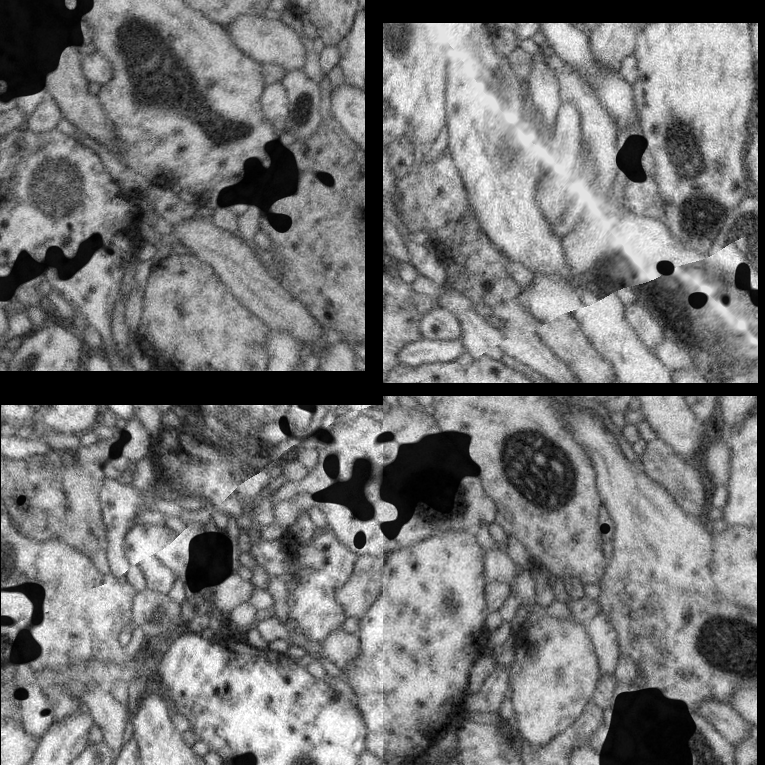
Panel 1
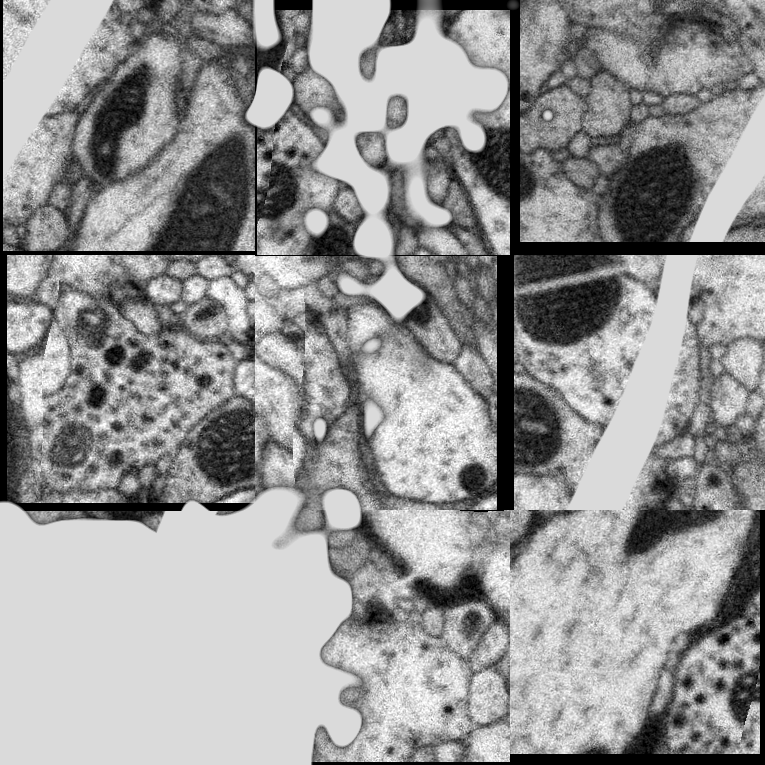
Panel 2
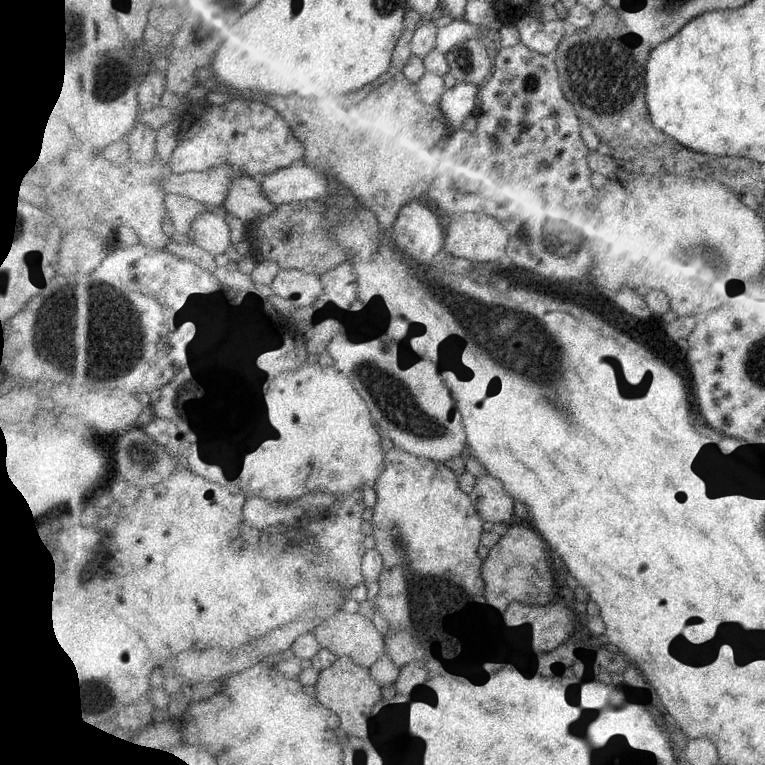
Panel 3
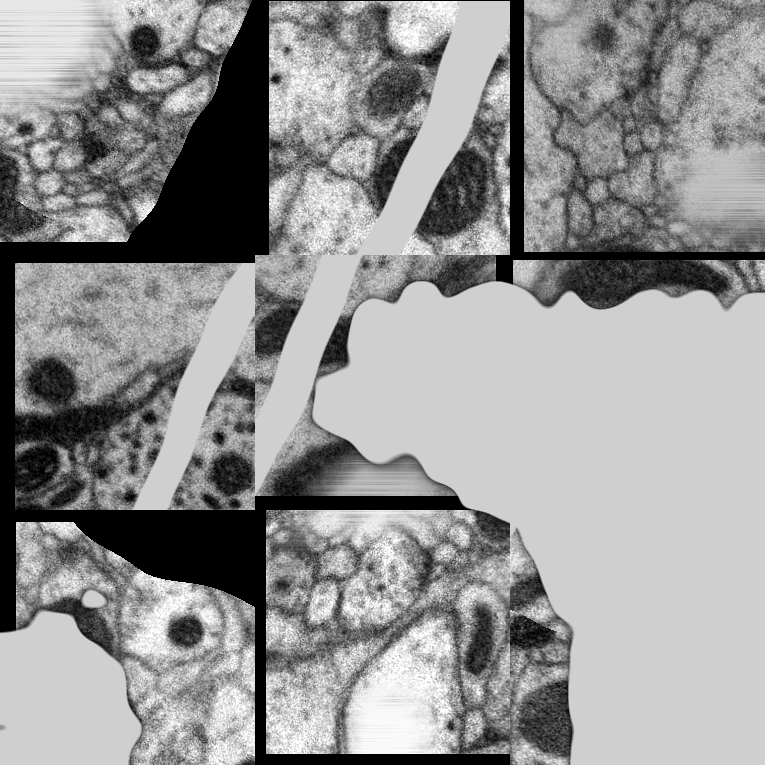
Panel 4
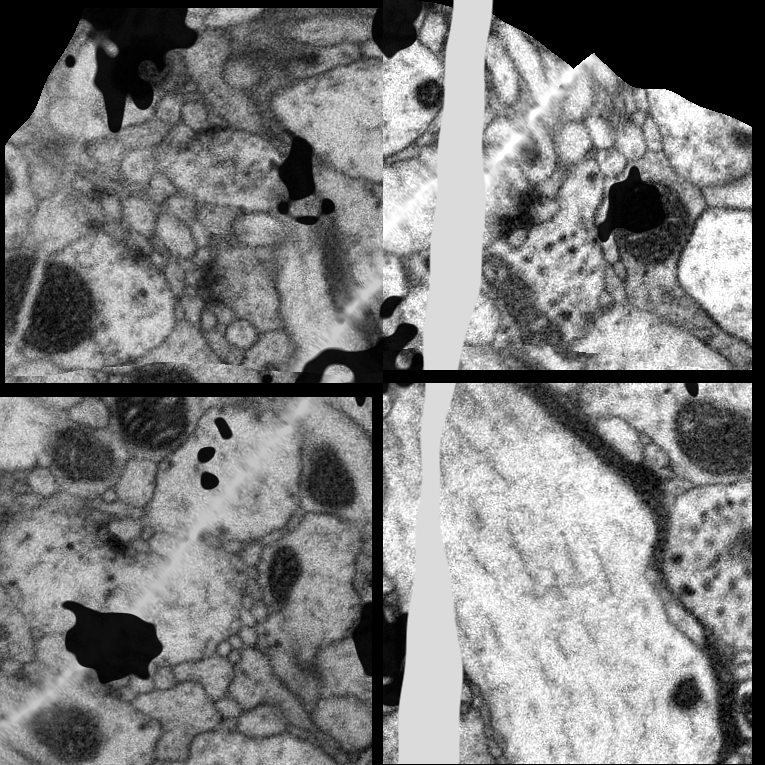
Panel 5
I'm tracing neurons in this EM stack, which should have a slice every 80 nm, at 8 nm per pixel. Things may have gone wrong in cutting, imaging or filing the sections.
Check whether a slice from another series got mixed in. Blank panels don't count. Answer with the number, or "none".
1

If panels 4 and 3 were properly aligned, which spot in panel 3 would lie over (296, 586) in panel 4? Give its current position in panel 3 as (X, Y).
(282, 221)

